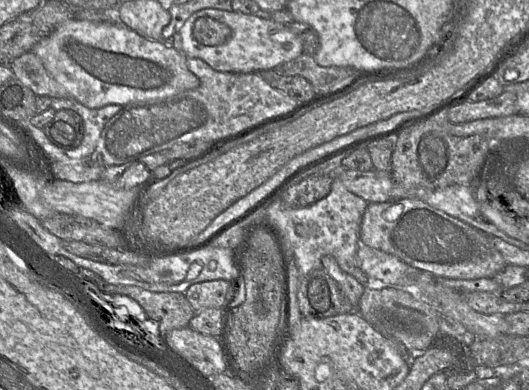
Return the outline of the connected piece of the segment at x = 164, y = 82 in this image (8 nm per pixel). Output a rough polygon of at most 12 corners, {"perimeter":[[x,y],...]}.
{"perimeter":[[67,20],[31,51],[92,109],[200,85],[124,24]]}

